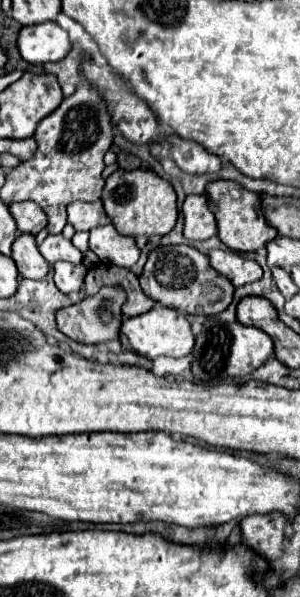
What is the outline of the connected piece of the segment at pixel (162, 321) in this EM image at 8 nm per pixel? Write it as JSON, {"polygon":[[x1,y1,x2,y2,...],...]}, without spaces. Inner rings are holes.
{"polygon":[[153,307,151,311,137,315,137,317,129,317,123,327,121,327,121,343,123,349,139,353,143,357,155,359,159,355,165,357,185,357,193,351,195,345,195,335,191,331,191,325,187,321,187,317,171,307]]}

